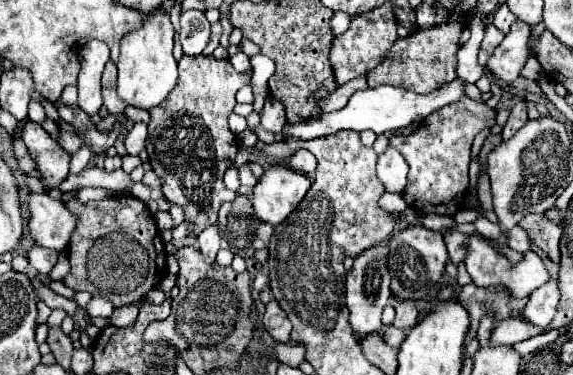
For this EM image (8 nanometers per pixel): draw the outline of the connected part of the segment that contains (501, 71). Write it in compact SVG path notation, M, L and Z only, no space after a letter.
M516 20L506 38L490 56L486 70L498 80L512 84L520 76L520 68L528 60L528 38L530 30L526 30L526 22Z

